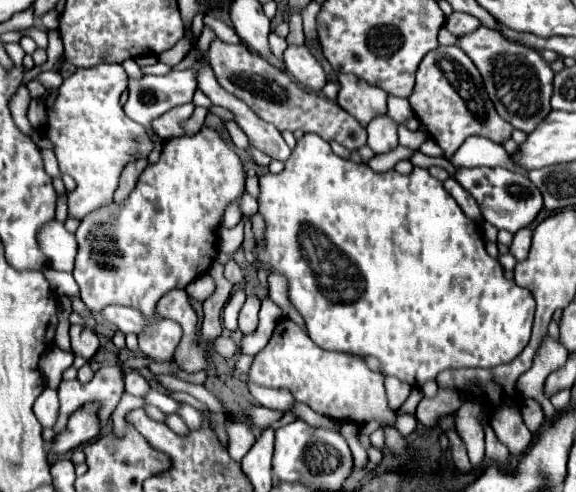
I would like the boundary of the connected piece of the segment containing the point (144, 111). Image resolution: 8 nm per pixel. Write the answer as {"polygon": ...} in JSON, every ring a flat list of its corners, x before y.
{"polygon":[[198,60,190,70,184,70,184,72,168,72,166,76,142,76,138,80,134,78,128,78,128,102,126,102,126,114,136,120,138,124,146,126,146,130,150,130,150,122,158,116,162,116,164,112,176,108,176,106,182,106,182,104,188,104,192,102,195,106,211,108,212,103,210,99,200,90,196,91,196,72,200,70,200,66,204,64,204,60]]}

